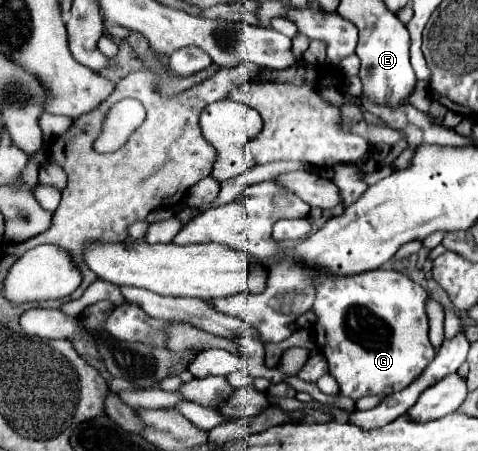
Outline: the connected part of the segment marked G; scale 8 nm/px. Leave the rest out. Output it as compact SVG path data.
M372 269L368 273L336 277L318 273L314 275L314 345L324 353L330 375L340 385L340 395L360 399L364 395L390 395L408 387L422 369L432 361L434 347L428 339L428 317L424 311L428 293L406 275L394 269Z

